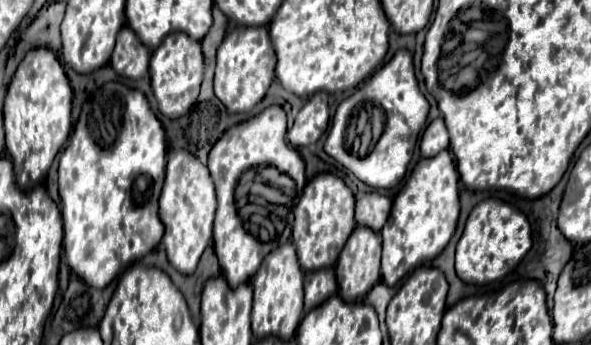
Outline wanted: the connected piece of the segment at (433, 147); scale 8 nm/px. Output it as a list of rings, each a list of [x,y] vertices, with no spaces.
[[[435,118],[421,136],[421,156],[435,156],[441,150],[449,148],[449,134],[443,118]]]

